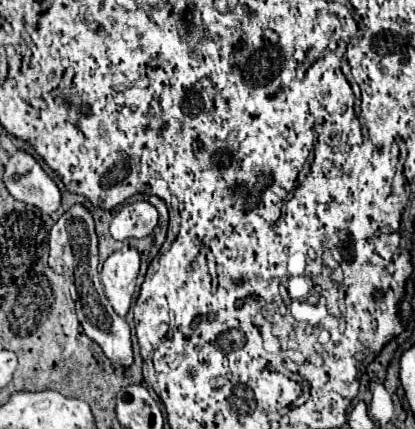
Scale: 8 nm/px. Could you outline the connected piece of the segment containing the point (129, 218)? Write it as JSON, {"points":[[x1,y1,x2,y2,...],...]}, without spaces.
{"points":[[142,200,124,204,110,222,110,234,114,240,128,240,128,238,144,238,152,234,158,224,158,210]]}

